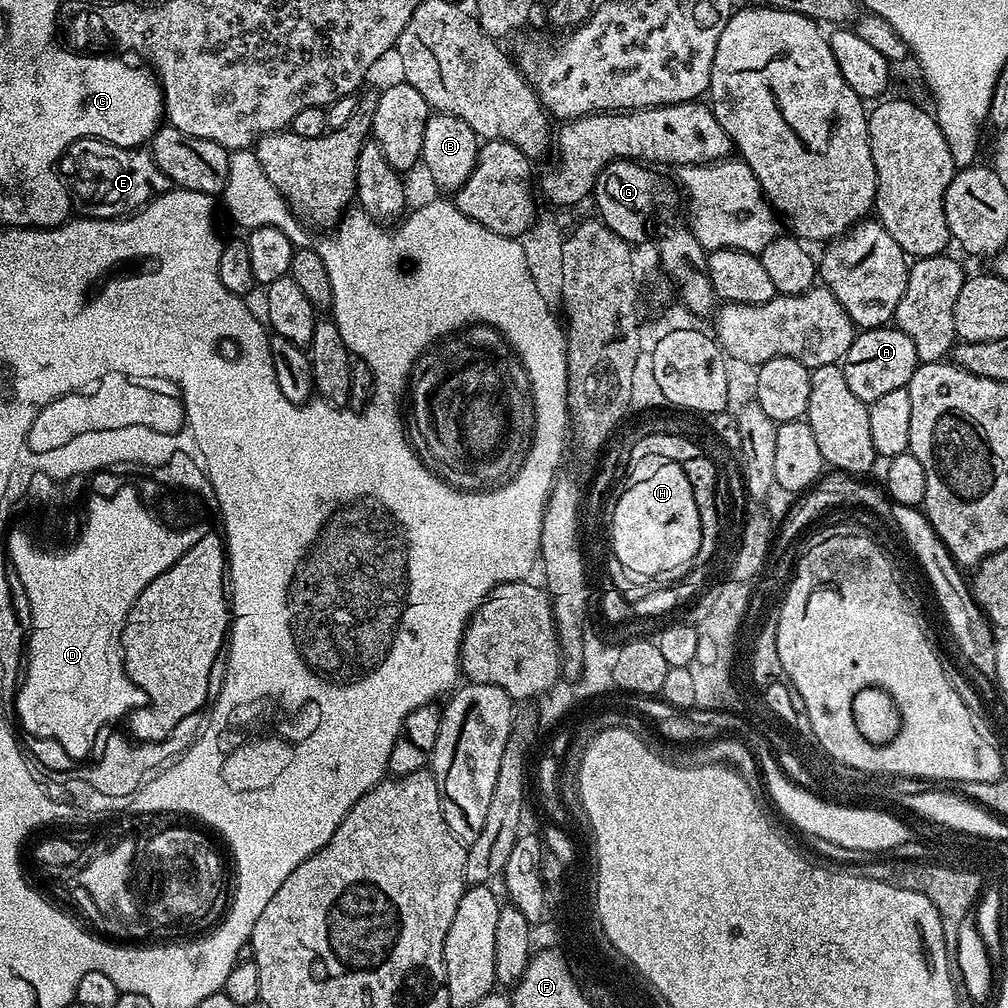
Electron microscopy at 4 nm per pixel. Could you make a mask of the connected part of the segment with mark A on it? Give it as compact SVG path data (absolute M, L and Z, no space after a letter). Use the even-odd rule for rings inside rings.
M885 326L857 331L850 350L846 350L842 367L846 374L846 386L850 386L850 394L869 405L882 398L882 394L890 394L890 390L907 388L919 363L918 350L911 338L901 328Z

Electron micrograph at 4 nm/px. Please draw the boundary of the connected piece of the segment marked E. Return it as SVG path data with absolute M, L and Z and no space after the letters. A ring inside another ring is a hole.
M88 137L86 139L75 140L68 147L64 158L65 161L68 160L68 170L71 176L80 180L77 182L75 188L73 186L70 195L72 198L71 209L82 218L113 219L131 213L144 207L155 195L160 195L164 191L167 191L170 186L170 181L158 170L157 164L152 158L151 151L146 148L130 151L121 145L106 143L104 140Z

